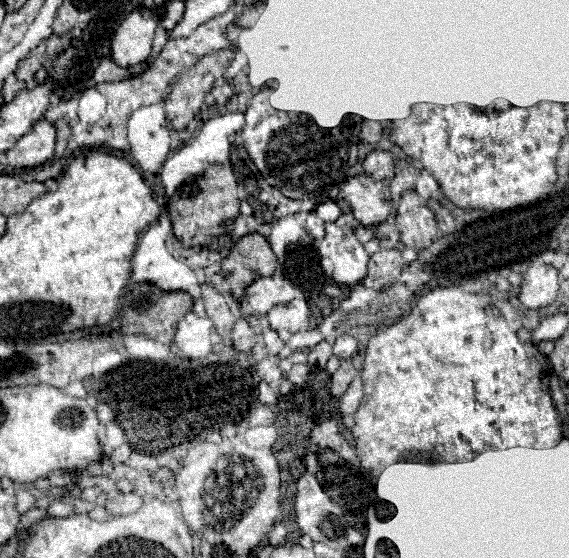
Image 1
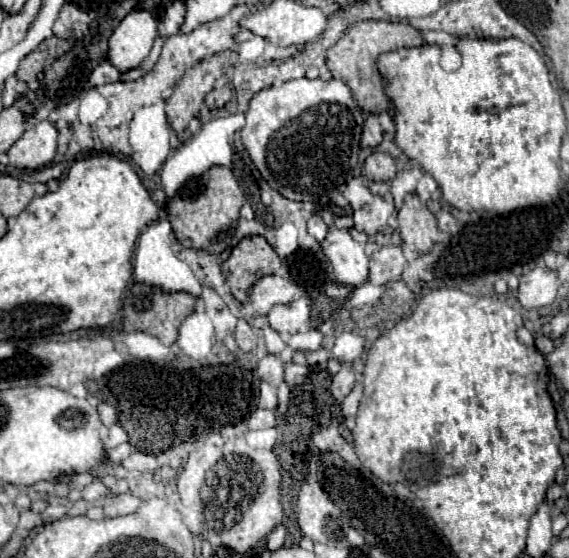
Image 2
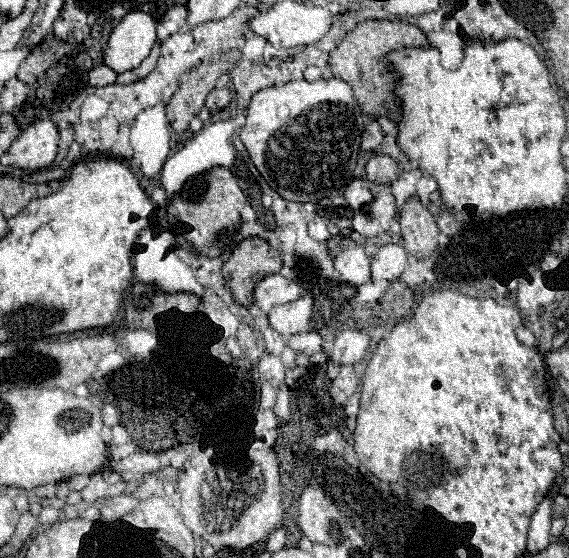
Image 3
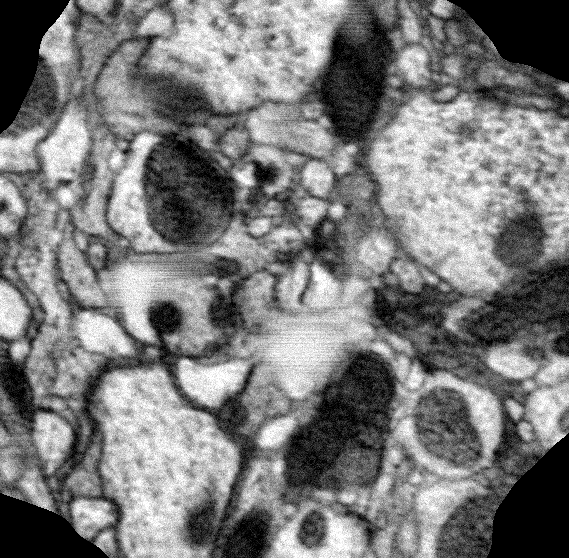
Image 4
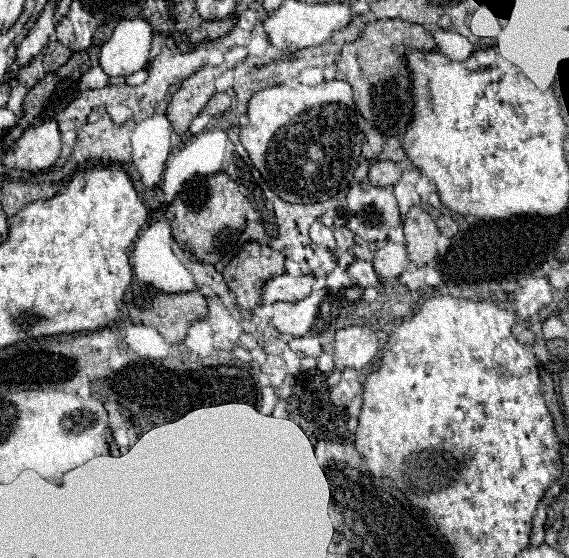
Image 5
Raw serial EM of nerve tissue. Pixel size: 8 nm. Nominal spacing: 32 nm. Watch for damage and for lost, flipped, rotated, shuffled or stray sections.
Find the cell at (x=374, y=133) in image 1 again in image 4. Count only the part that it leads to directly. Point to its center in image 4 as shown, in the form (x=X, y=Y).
(x=201, y=135)

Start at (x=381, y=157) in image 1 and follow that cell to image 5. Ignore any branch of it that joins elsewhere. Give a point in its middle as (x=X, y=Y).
(x=382, y=174)

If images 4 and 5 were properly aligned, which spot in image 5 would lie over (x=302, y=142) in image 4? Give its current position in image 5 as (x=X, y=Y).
(x=414, y=230)

